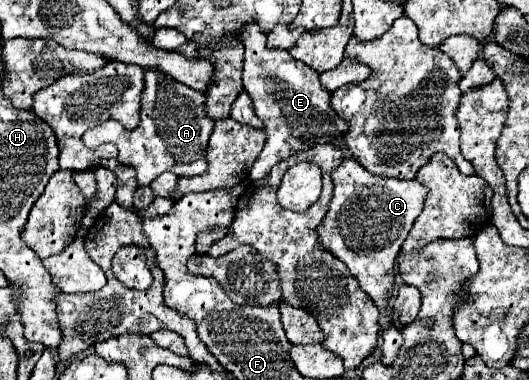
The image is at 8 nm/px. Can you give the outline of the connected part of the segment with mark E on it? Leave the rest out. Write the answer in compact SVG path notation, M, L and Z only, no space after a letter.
M248 22L240 40L244 44L244 90L250 94L256 116L264 122L266 144L260 152L258 160L250 170L252 180L260 180L268 176L272 166L290 158L296 152L312 148L316 144L332 142L348 132L346 120L342 120L330 108L330 92L320 84L320 78L312 68L304 66L300 60L294 60L284 50L268 50L266 34L260 32L256 22Z

